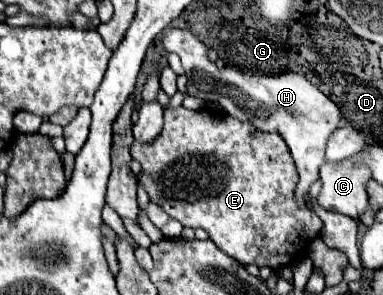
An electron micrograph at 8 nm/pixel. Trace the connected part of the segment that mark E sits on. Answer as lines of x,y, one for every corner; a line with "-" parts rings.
185,107
167,109
159,137
151,143
135,141
131,145
131,157
143,167
137,181
145,187
153,203
161,205
165,213
181,221
183,227
205,229
221,251
243,265
253,263
275,271
291,265
305,251
305,245
319,235
323,225
311,209
299,209
293,199
299,175
285,141
277,133
263,133
251,123
241,123
229,115
205,109
191,111

